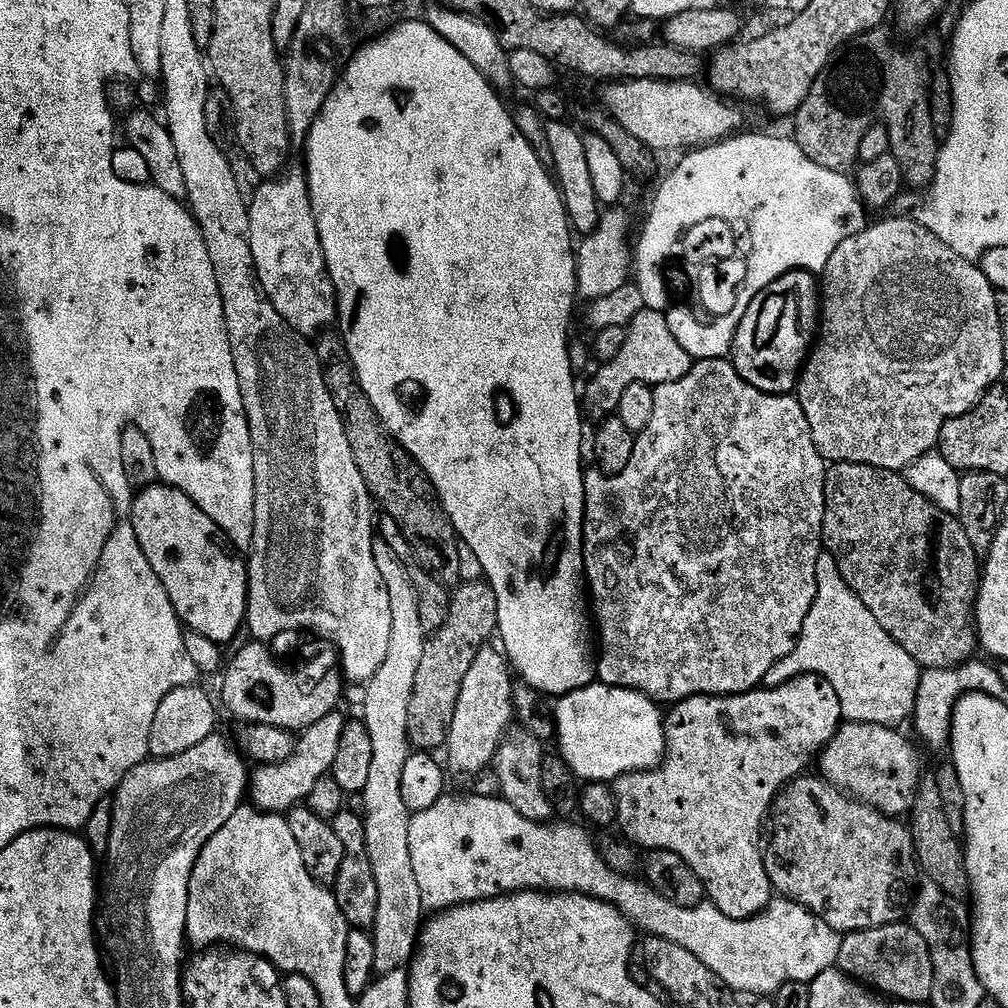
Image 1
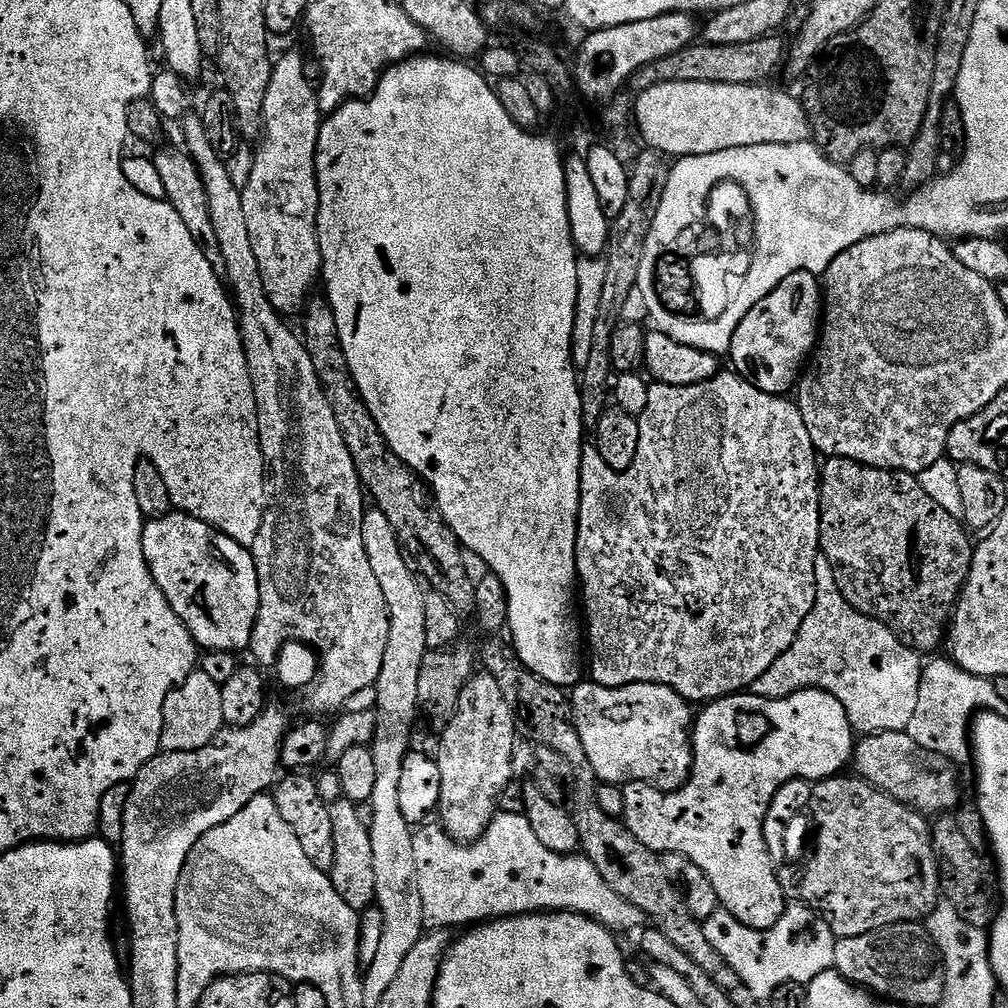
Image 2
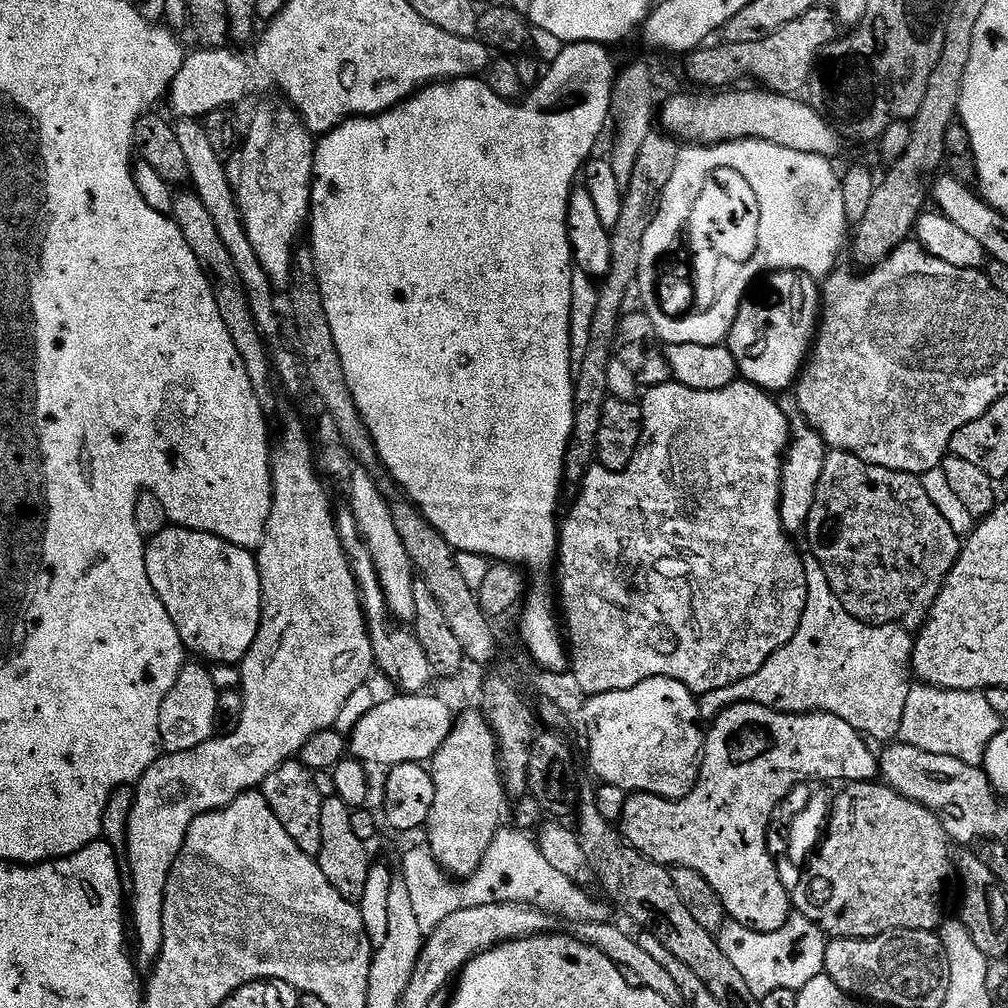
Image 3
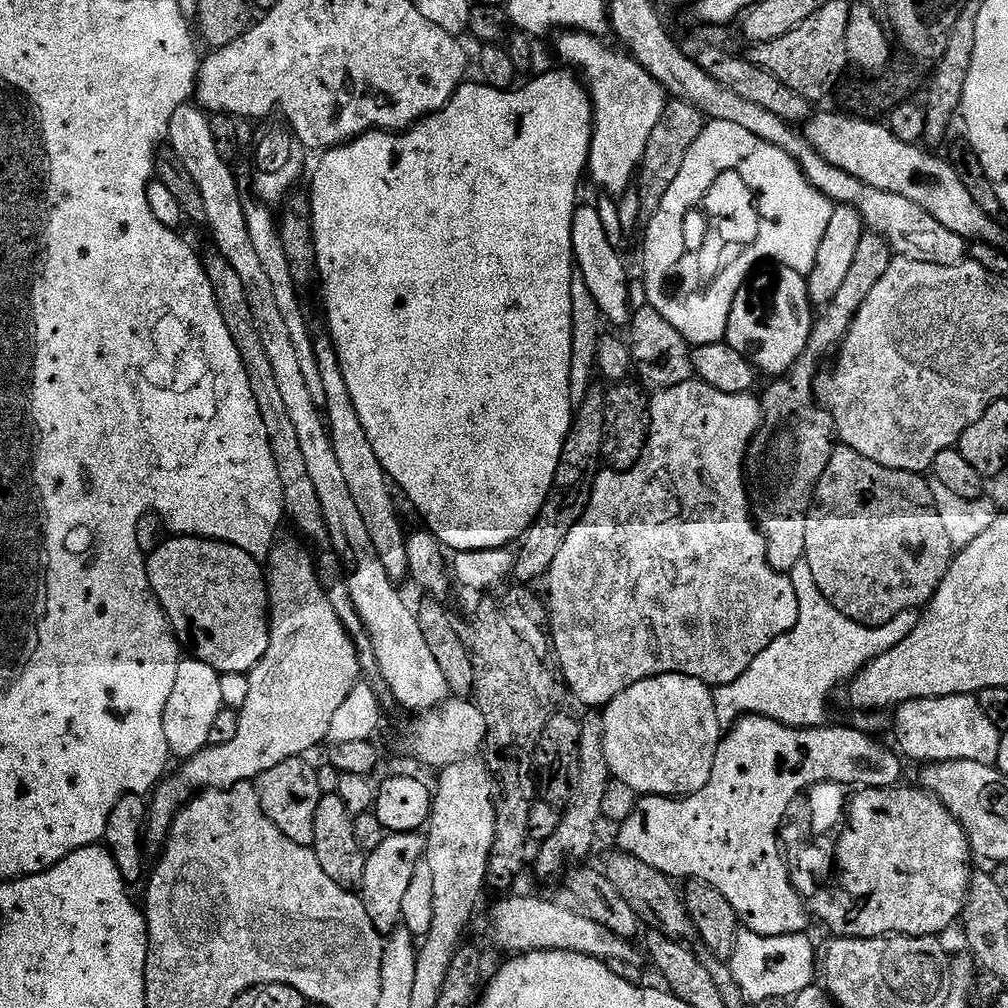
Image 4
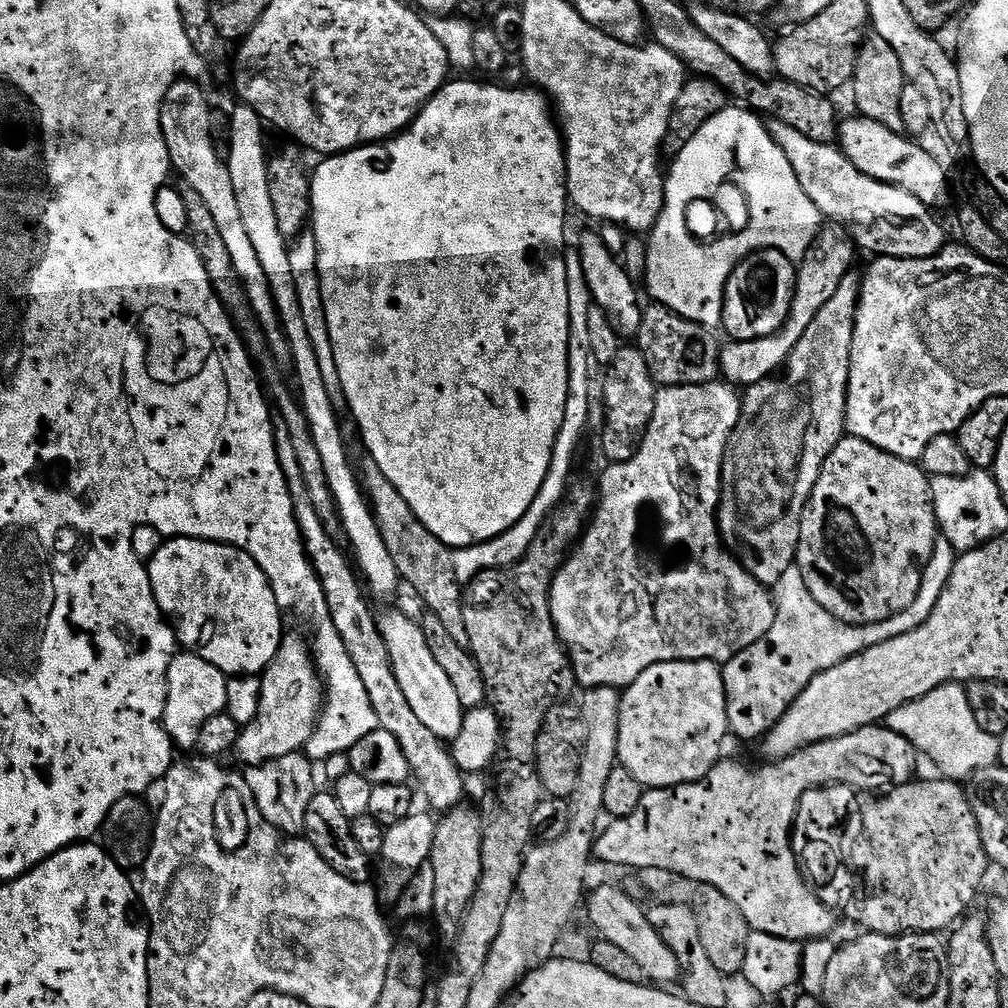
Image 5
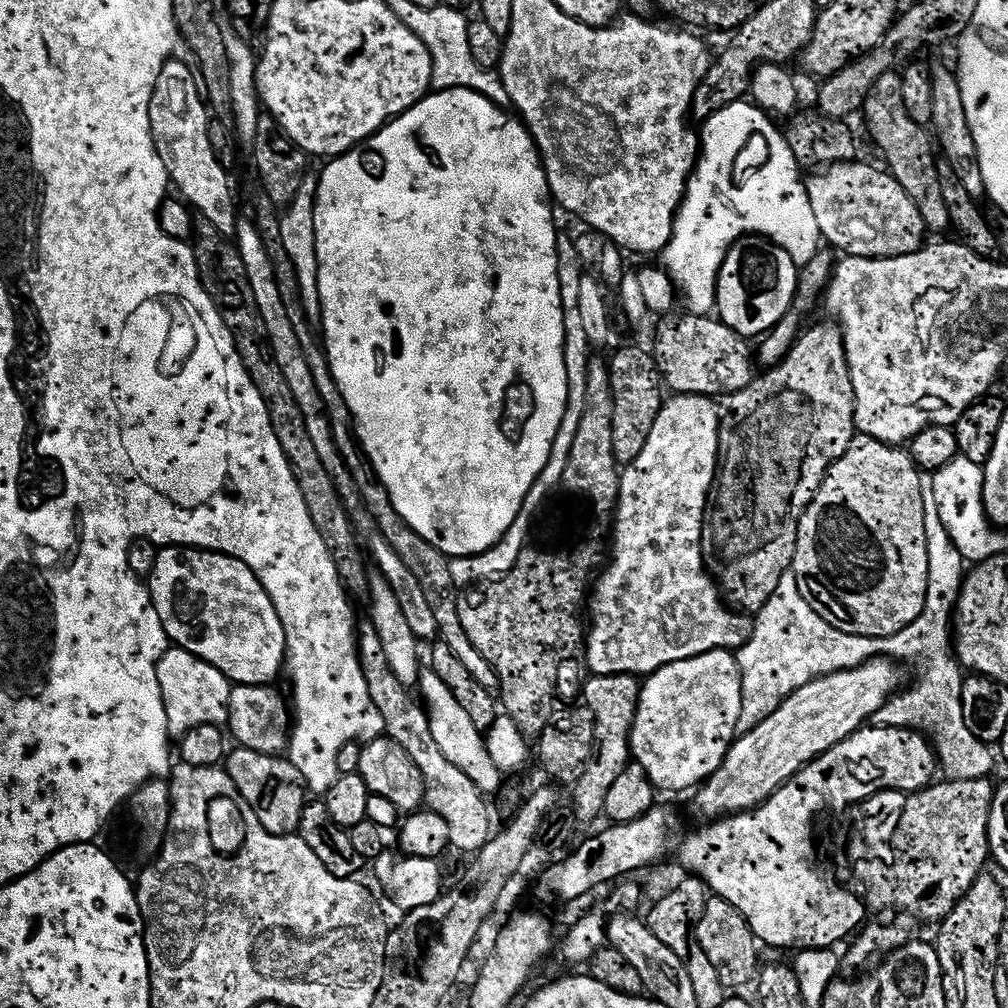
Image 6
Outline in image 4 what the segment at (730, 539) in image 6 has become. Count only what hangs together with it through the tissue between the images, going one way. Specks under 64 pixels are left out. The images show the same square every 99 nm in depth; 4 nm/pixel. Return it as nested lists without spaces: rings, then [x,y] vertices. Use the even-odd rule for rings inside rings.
[[[865,231],[858,242],[854,262],[846,274],[838,294],[823,309],[824,317],[812,325],[803,354],[786,378],[776,378],[760,400],[761,422],[746,457],[746,480],[750,485],[750,503],[756,527],[768,542],[768,561],[774,570],[791,573],[792,567],[804,559],[806,522],[816,484],[822,478],[834,451],[834,429],[830,414],[816,399],[814,385],[818,380],[824,356],[831,357],[844,343],[844,335],[870,290],[878,286],[878,278],[892,265],[894,253],[887,240],[875,232]]]

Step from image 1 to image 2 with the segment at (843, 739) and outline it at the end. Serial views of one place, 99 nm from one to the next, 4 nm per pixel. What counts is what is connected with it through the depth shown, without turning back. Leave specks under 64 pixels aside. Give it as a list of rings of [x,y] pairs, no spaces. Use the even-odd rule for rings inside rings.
[[[873,732],[861,740],[864,741],[861,744],[859,741],[854,748],[854,772],[859,779],[921,814],[948,814],[960,807],[957,765],[942,758],[942,754],[922,750],[907,732]]]

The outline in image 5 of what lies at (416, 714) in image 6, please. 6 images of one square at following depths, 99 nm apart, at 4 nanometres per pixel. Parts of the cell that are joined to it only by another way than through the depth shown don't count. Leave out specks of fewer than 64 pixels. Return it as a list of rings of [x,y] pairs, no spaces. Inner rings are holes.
[[[277,423],[273,427],[272,437],[276,439],[276,461],[278,466],[282,466],[282,474],[286,478],[286,486],[292,499],[292,513],[298,522],[308,560],[318,574],[318,582],[322,582],[322,594],[326,594],[326,606],[330,606],[334,630],[338,630],[338,635],[346,646],[346,654],[350,654],[350,662],[354,662],[354,670],[358,670],[358,678],[362,678],[362,686],[366,686],[366,694],[370,694],[370,706],[374,706],[374,714],[378,714],[379,727],[386,730],[386,734],[394,734],[398,746],[402,746],[402,754],[406,754],[406,762],[412,771],[411,779],[414,784],[416,780],[421,794],[428,799],[427,807],[433,813],[440,812],[439,814],[459,809],[462,804],[460,799],[464,796],[465,773],[454,762],[445,741],[426,730],[426,725],[414,715],[410,702],[406,702],[406,694],[402,694],[398,678],[394,678],[390,650],[386,650],[386,642],[380,633],[377,613],[372,613],[372,608],[368,605],[369,597],[354,571],[349,553],[344,553],[336,545],[337,541],[328,533],[326,526],[322,526],[322,518],[318,518],[314,502],[310,502],[306,481],[302,478],[302,465],[298,462],[298,453],[294,450],[294,442],[290,442],[290,433],[286,426]]]

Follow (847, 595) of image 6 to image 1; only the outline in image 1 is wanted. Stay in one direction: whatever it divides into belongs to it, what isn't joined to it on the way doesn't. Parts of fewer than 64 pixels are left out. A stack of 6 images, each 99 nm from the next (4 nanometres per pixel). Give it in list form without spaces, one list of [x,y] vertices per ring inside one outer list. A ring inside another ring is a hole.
[[[833,463],[828,468],[828,481],[826,482],[826,506],[824,507],[824,548],[831,552],[840,567],[840,573],[846,583],[852,587],[854,594],[862,598],[864,605],[882,622],[882,626],[899,644],[910,654],[921,669],[926,668],[956,668],[973,659],[978,652],[978,637],[976,634],[976,593],[980,591],[980,577],[982,564],[974,546],[970,546],[970,538],[966,538],[966,530],[960,525],[959,519],[953,513],[934,506],[914,486],[910,486],[901,473],[882,470],[865,464]]]

